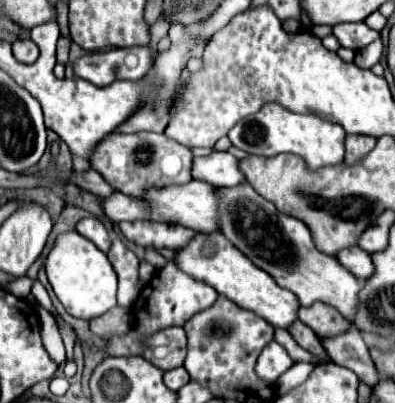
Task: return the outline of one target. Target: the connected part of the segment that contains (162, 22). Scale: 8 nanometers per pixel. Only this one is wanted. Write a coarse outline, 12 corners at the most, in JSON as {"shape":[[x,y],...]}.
{"shape":[[159,17],[151,25],[151,47],[157,47],[159,39],[169,31],[167,17]]}

